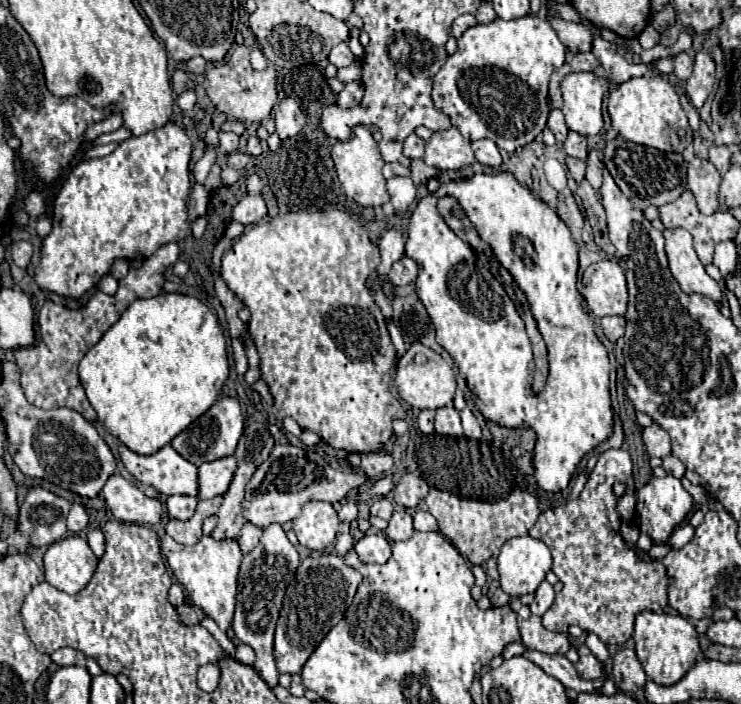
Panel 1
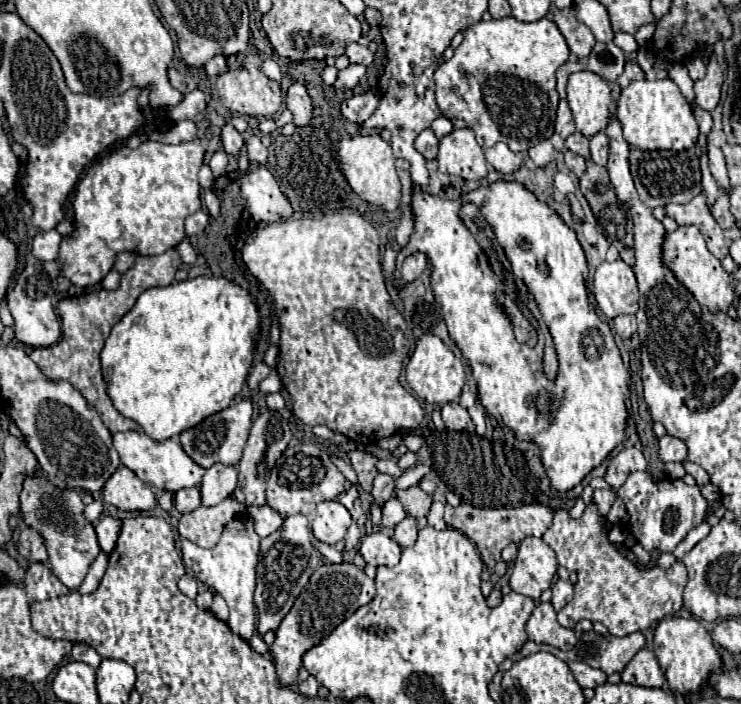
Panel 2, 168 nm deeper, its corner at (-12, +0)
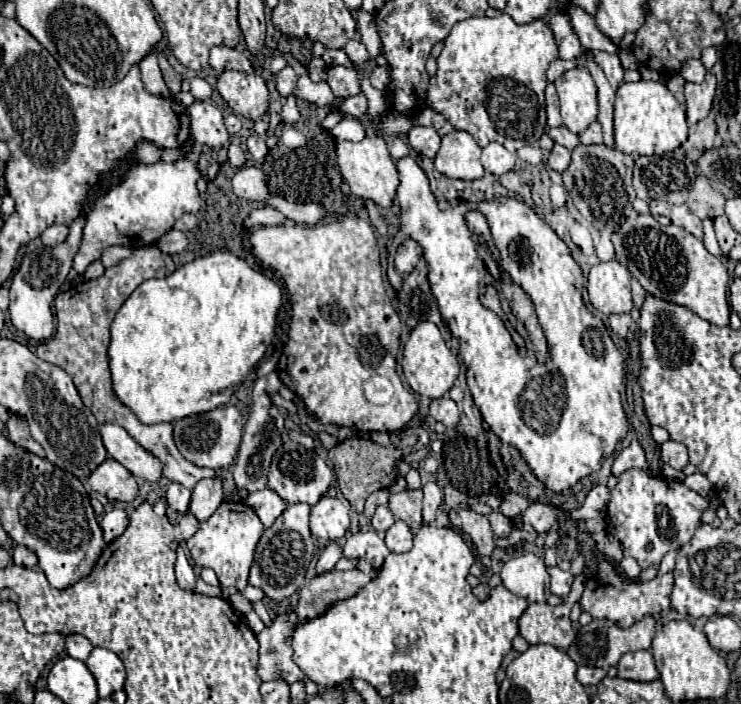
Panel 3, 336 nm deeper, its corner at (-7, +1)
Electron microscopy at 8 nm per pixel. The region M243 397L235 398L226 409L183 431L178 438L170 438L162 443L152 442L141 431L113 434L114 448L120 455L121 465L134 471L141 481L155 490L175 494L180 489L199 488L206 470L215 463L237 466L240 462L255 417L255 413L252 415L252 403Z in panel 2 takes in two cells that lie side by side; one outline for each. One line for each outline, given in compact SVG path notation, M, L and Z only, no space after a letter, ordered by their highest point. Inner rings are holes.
M243 397L235 398L226 409L214 413L178 436L185 453L200 467L207 470L215 463L237 466L240 462L255 417L255 413L252 415L252 403L248 399L242 399Z
M123 431L113 434L113 444L120 455L121 465L134 471L141 481L153 486L155 490L170 491L175 494L180 489L199 488L202 485L206 469L188 457L178 438L158 443L152 442L144 432Z

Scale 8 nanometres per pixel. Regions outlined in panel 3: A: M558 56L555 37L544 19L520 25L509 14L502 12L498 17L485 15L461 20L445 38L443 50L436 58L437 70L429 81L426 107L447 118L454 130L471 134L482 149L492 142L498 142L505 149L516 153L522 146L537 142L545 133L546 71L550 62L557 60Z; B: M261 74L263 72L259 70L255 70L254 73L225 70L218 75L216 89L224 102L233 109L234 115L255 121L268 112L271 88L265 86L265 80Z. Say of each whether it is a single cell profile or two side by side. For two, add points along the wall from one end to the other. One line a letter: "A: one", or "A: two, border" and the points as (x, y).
A: one
B: one

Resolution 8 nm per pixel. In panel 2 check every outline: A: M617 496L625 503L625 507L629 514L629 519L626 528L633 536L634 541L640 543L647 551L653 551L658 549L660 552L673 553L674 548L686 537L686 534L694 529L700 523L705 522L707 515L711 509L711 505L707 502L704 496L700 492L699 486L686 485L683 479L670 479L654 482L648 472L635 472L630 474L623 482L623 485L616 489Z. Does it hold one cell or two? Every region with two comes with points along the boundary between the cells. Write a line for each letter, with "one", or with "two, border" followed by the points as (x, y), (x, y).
A: one

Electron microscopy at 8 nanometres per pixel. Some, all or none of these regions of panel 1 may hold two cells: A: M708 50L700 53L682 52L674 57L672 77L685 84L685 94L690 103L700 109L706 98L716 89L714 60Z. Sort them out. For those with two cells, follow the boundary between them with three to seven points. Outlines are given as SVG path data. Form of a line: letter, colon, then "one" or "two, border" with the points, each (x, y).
A: two, border (693, 54), (691, 73), (685, 82)

